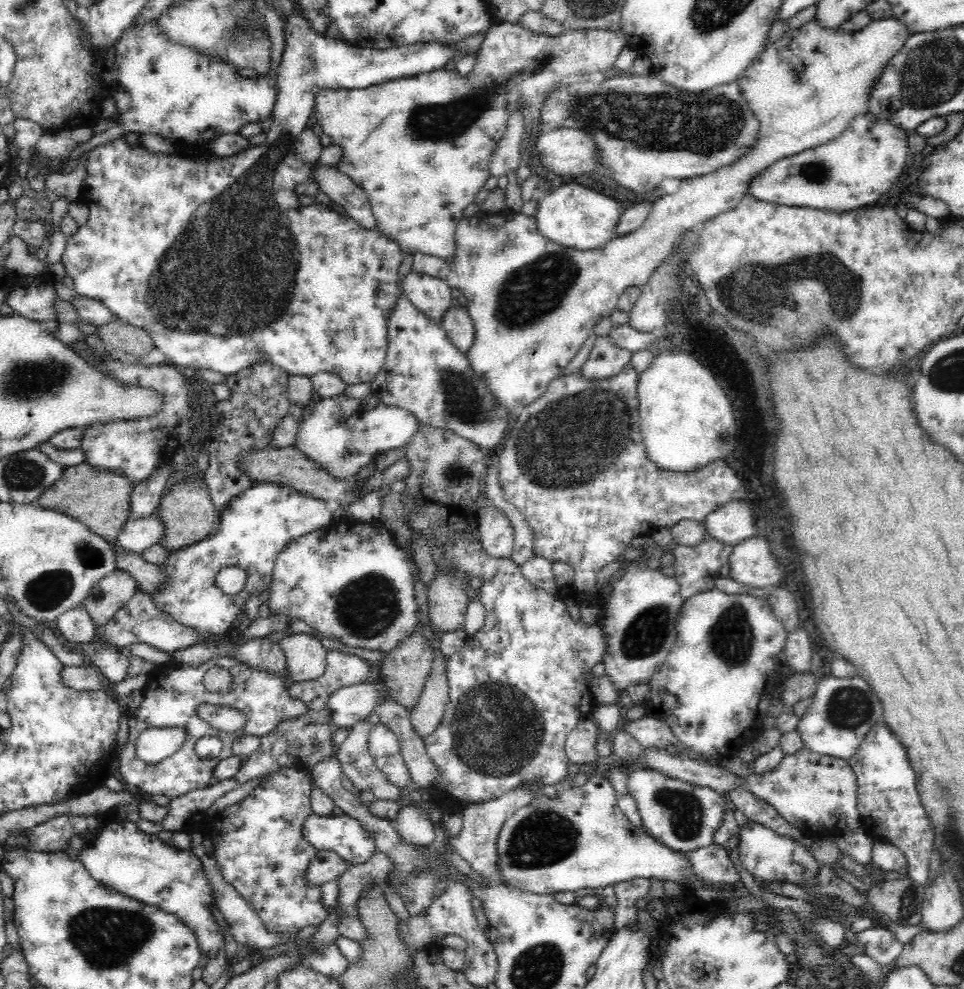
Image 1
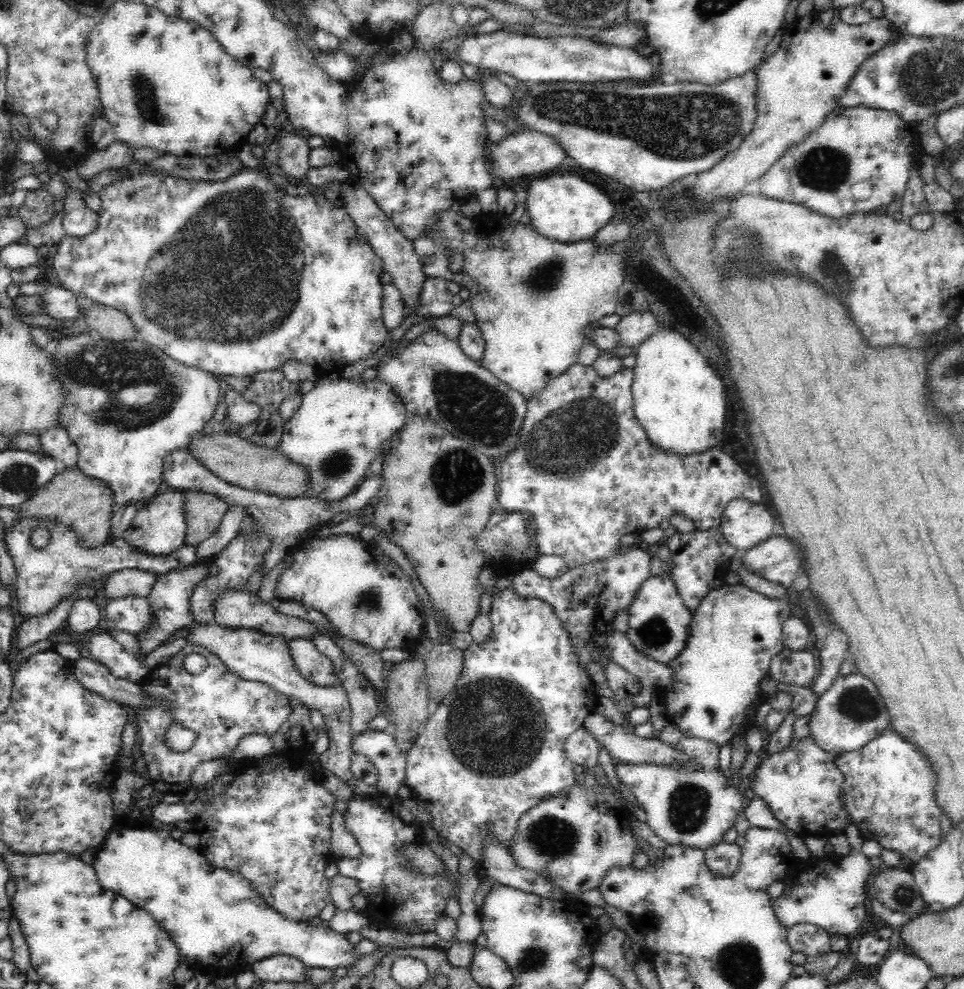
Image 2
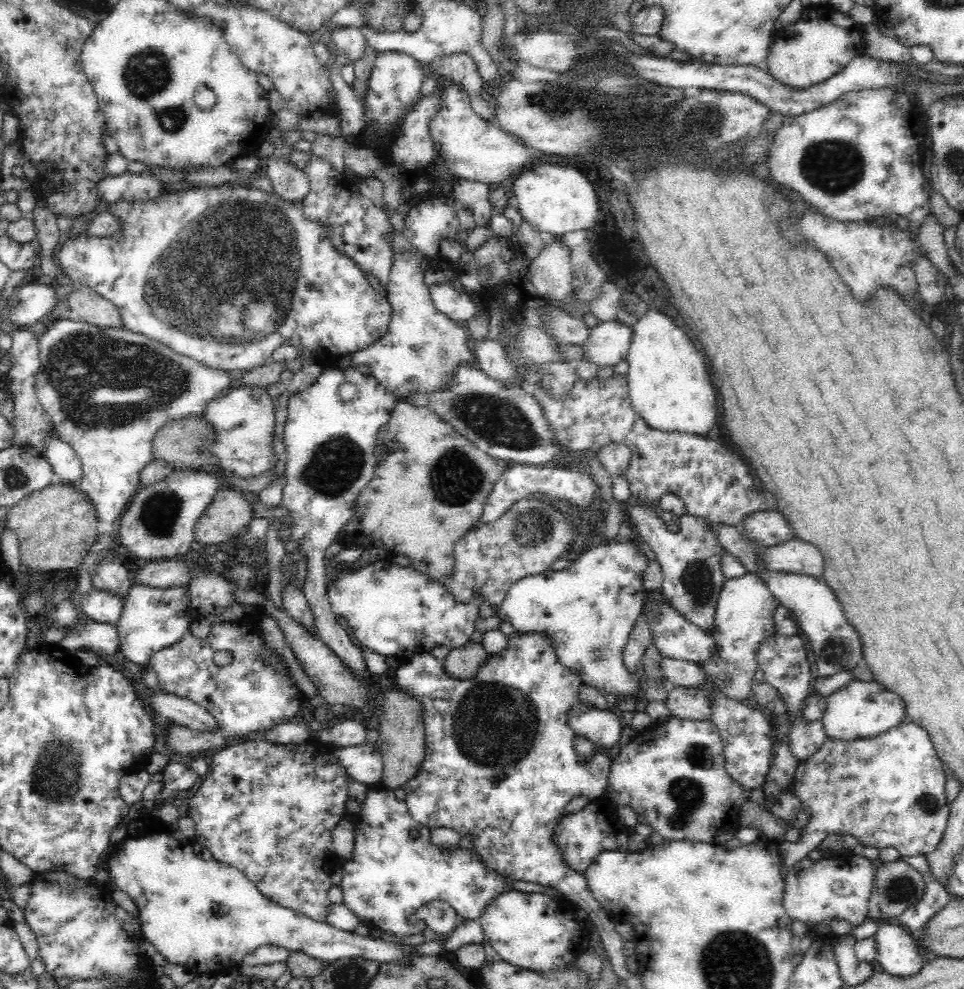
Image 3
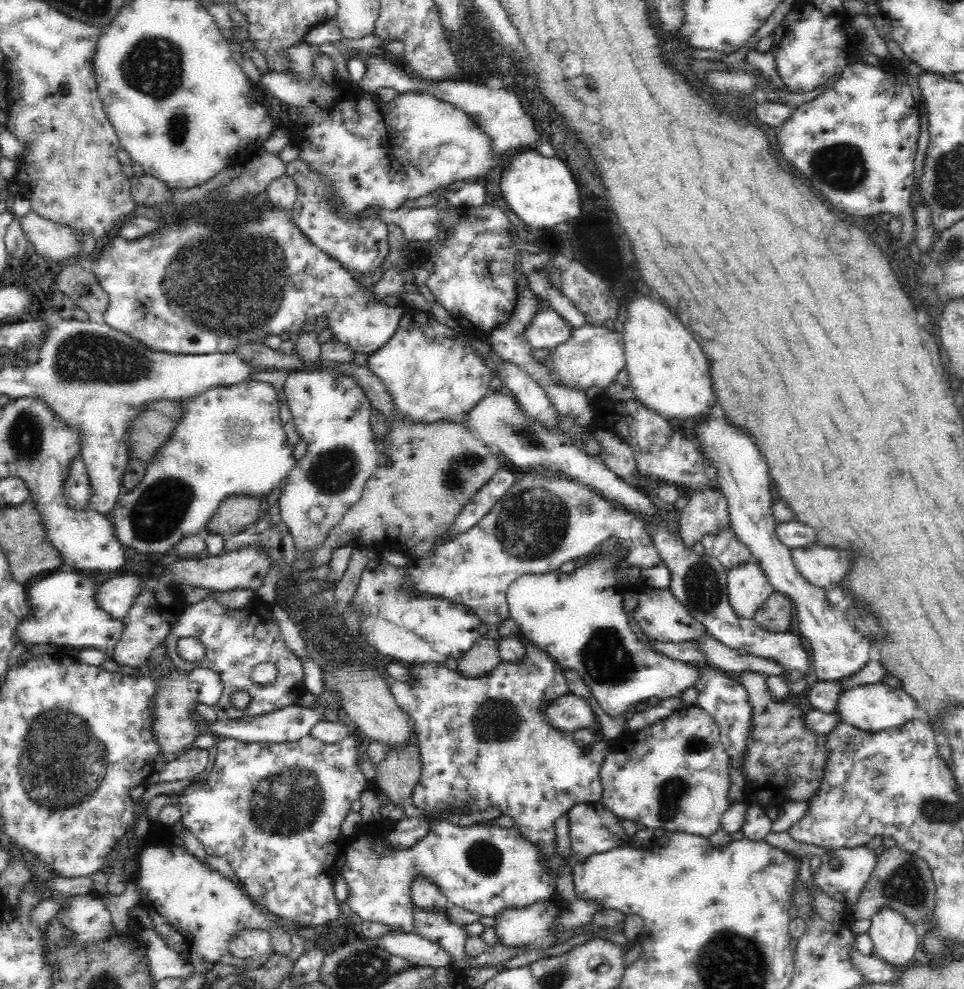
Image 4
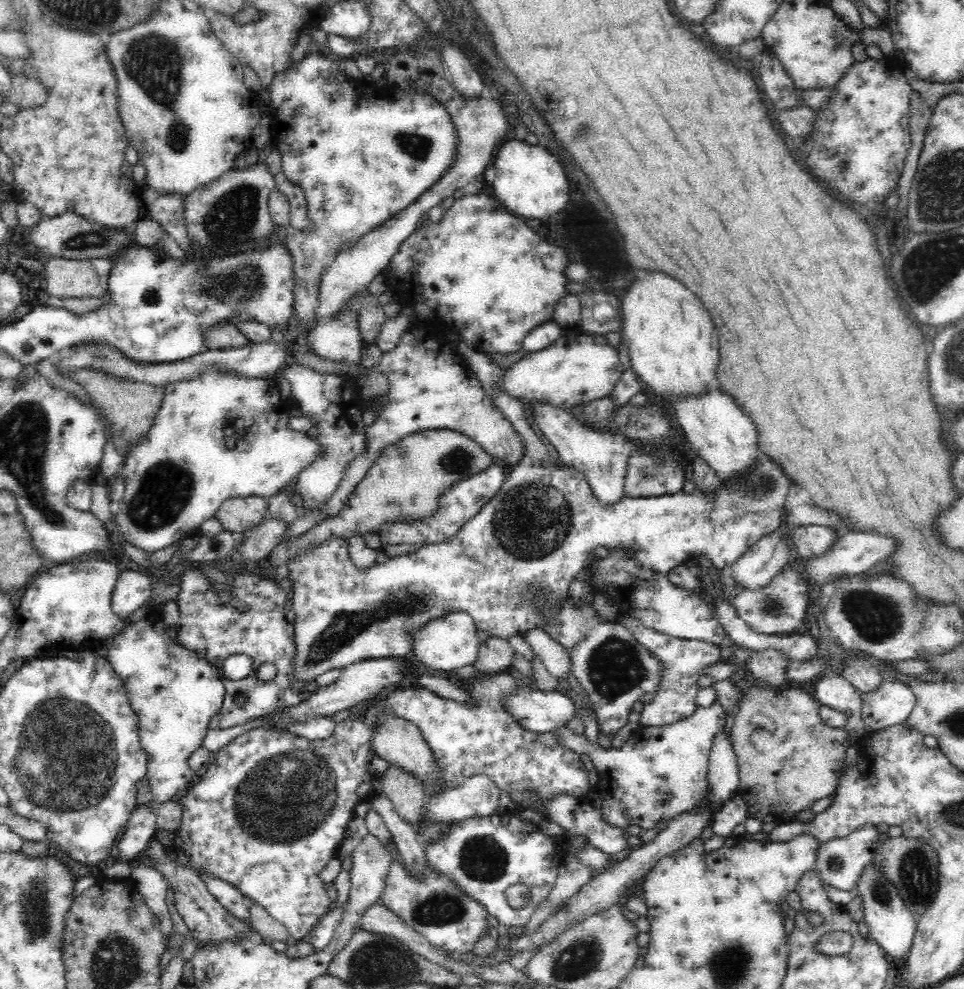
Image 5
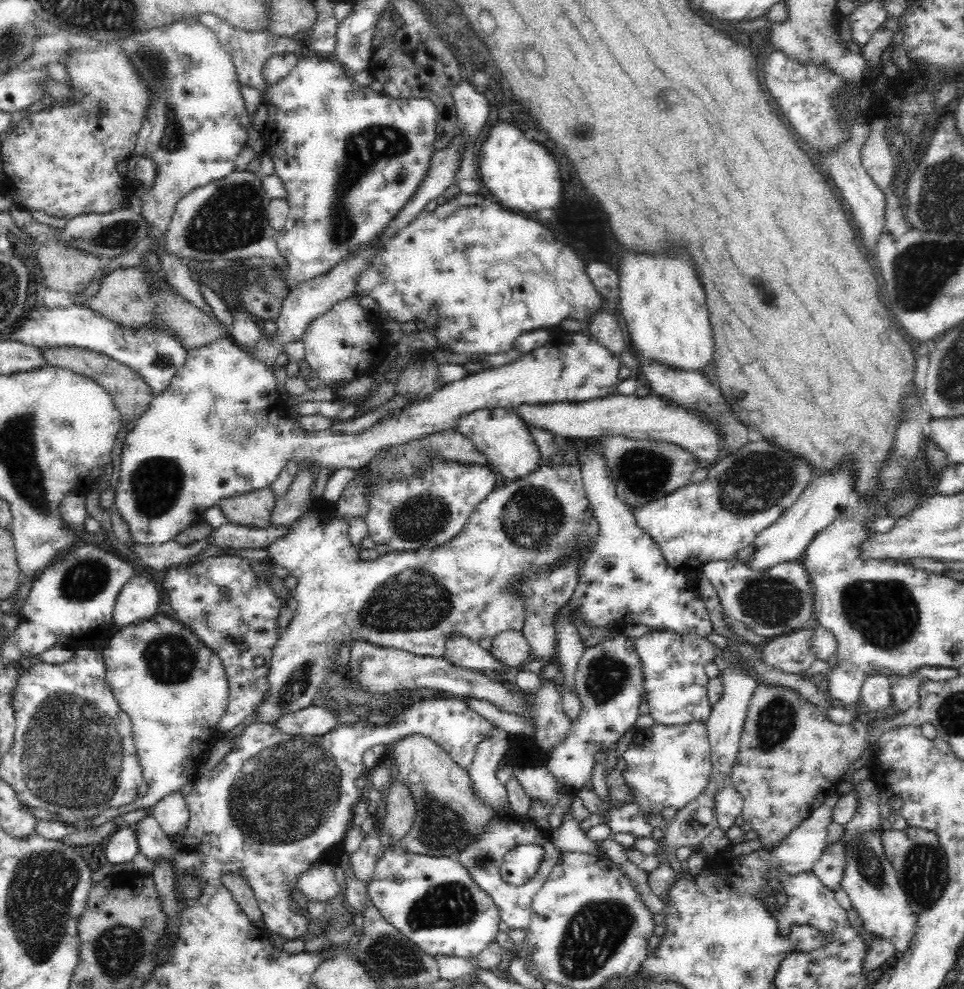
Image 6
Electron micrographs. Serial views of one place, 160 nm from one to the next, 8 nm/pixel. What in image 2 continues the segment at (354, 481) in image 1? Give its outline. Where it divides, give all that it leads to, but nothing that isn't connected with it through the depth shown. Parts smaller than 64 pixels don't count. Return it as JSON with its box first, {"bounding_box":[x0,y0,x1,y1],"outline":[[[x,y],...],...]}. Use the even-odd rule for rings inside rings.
{"bounding_box":[186,432,307,499],"outline":[[[214,432],[208,436],[195,433],[188,441],[186,449],[208,471],[212,471],[216,476],[219,476],[220,480],[225,480],[234,486],[282,499],[303,498],[304,496],[307,472],[303,466],[288,459],[278,448],[268,448],[236,435]]]}

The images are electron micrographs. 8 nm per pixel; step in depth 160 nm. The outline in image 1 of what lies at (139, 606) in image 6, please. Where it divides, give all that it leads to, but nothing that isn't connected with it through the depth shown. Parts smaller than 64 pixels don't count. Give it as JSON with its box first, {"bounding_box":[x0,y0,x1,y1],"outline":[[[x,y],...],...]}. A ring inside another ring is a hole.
{"bounding_box":[54,604,96,644],"outline":[[[81,604],[57,616],[54,625],[60,636],[76,644],[89,643],[96,632],[93,620]]]}

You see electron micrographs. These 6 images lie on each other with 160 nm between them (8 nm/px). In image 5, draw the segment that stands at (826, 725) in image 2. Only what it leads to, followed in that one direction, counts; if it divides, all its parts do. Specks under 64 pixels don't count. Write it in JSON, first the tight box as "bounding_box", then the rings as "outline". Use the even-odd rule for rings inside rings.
{"bounding_box":[860,678,917,732],"outline":[[[884,678],[872,693],[860,696],[862,721],[868,732],[907,722],[917,700],[910,686],[888,678]]]}

